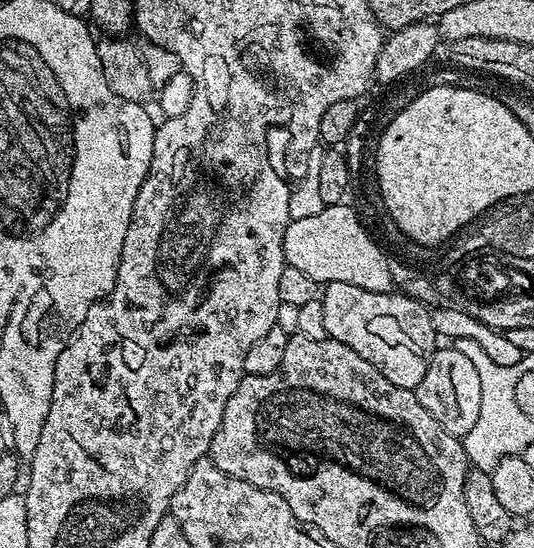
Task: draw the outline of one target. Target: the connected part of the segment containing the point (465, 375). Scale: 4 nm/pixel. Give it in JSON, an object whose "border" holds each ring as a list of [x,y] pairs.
{"border":[[[437,347],[430,362],[426,366],[426,374],[422,382],[415,388],[418,402],[426,406],[426,410],[450,434],[463,438],[474,430],[474,422],[478,422],[478,410],[482,410],[482,381],[478,378],[478,370],[474,370],[474,362],[466,358],[456,347]]]}

